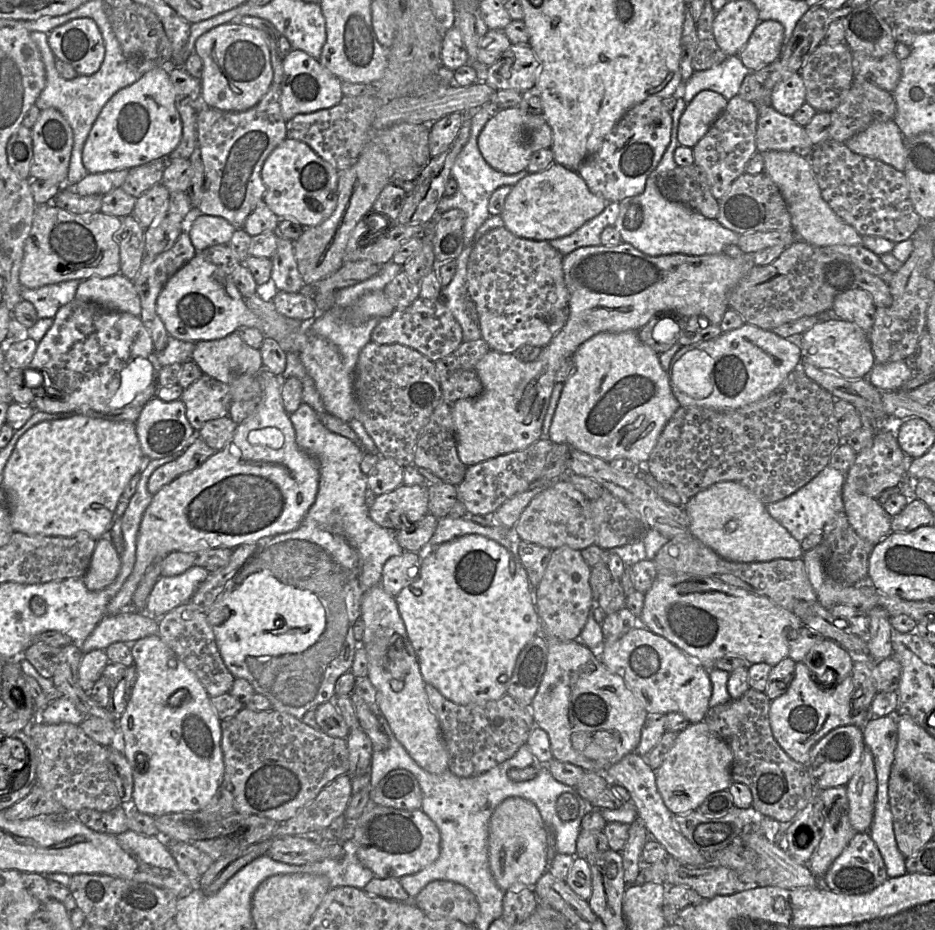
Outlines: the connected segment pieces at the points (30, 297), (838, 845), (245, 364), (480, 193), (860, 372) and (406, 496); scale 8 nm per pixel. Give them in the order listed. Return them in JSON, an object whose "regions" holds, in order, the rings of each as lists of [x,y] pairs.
{"regions":[[[[63,281],[36,289],[21,287],[20,295],[23,300],[34,305],[39,319],[53,319],[62,306],[75,299],[75,293],[81,281]]],[[[846,786],[818,790],[816,794],[824,803],[824,834],[808,866],[816,877],[823,879],[834,860],[843,852],[857,832],[854,831],[849,820]]],[[[231,333],[217,340],[195,342],[191,360],[200,367],[204,374],[227,384],[243,374],[257,375],[263,368],[260,350],[249,346],[238,333]]],[[[482,108],[471,112],[470,136],[455,159],[451,168],[451,176],[457,182],[457,191],[451,196],[443,196],[437,206],[437,213],[441,214],[450,209],[461,209],[466,216],[464,224],[464,247],[465,245],[474,246],[474,235],[477,229],[490,216],[488,211],[488,202],[491,194],[500,186],[515,185],[519,180],[527,176],[527,170],[516,174],[504,174],[492,168],[483,158],[478,148],[478,136],[491,116]]],[[[822,313],[819,315],[821,316],[821,321],[802,334],[801,350],[803,361],[821,370],[833,372],[847,379],[867,379],[867,374],[876,364],[868,334],[855,323],[838,319],[832,313]]],[[[402,484],[391,492],[377,496],[369,508],[369,516],[383,528],[403,530],[429,514],[428,501],[428,484]]]]}

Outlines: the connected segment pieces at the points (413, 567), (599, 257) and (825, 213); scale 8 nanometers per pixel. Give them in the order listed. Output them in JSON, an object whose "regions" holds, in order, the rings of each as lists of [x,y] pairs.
{"regions":[[[[403,552],[386,561],[381,585],[389,595],[396,597],[405,586],[420,577],[421,554]]],[[[621,242],[615,246],[605,246],[602,244],[596,246],[584,246],[565,255],[563,257],[562,267],[565,284],[570,294],[569,317],[565,325],[559,332],[557,332],[554,335],[549,344],[544,348],[542,348],[541,354],[534,361],[522,361],[517,357],[515,357],[512,353],[502,353],[495,350],[489,350],[479,360],[479,362],[476,365],[476,370],[483,386],[482,392],[474,398],[463,398],[455,402],[453,406],[452,416],[455,428],[457,452],[461,462],[467,467],[476,465],[480,462],[484,462],[496,456],[523,450],[527,448],[529,445],[539,440],[542,436],[542,425],[544,417],[549,405],[549,400],[553,387],[555,385],[555,375],[559,370],[560,366],[562,365],[562,363],[565,360],[569,359],[582,343],[584,343],[594,335],[601,332],[622,333],[626,331],[639,331],[639,329],[644,327],[649,322],[649,320],[654,316],[679,318],[679,319],[687,319],[691,316],[704,316],[711,323],[715,325],[720,325],[725,312],[727,311],[727,309],[729,309],[728,305],[729,293],[754,266],[755,265],[752,262],[751,255],[746,254],[739,256],[737,258],[732,258],[729,255],[726,255],[725,253],[705,254],[700,256],[674,253],[661,256],[651,256],[641,252],[630,243],[626,242]]],[[[763,152],[764,172],[779,188],[791,215],[791,227],[797,239],[814,246],[824,247],[836,244],[862,245],[862,236],[843,221],[821,195],[810,161],[794,152]]]]}

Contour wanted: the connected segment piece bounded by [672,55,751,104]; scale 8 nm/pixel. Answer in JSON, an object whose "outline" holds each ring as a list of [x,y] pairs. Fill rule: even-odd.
{"outline":[[[728,56],[721,64],[703,71],[694,71],[684,82],[683,88],[672,96],[683,98],[687,104],[701,91],[712,90],[728,101],[738,95],[744,78],[751,71],[744,66],[739,56]]]}

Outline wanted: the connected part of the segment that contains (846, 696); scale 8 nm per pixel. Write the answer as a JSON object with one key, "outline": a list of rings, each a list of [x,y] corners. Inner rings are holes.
{"outline":[[[797,662],[793,679],[786,691],[770,703],[769,720],[773,737],[794,761],[807,768],[810,749],[831,730],[853,725],[852,675],[832,688],[821,687],[803,662]]]}

